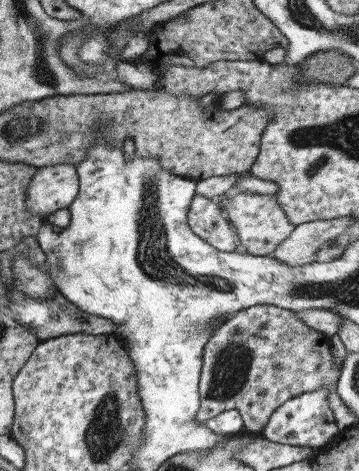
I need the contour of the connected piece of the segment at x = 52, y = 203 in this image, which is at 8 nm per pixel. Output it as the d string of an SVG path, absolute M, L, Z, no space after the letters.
M59 163L38 167L25 191L27 212L45 223L48 215L64 209L78 195L78 177L73 165Z

